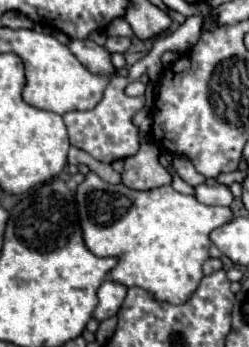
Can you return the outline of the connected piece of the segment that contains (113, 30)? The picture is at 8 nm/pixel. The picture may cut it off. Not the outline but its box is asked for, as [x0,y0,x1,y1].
[106,18,130,36]

